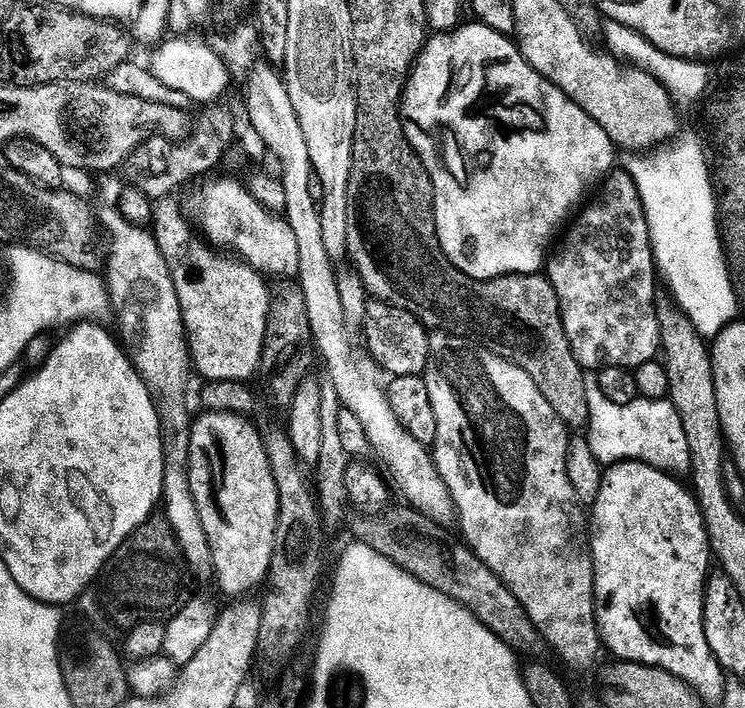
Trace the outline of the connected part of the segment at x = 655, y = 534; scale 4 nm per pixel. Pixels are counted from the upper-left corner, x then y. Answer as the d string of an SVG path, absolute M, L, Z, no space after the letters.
M620 463L609 467L607 471L603 473L601 478L601 489L598 490L598 498L590 507L590 514L592 514L592 544L590 540L590 559L592 561L592 598L596 602L596 629L600 631L600 638L605 649L608 648L613 652L615 659L620 662L627 662L629 664L644 664L647 668L661 668L663 672L668 672L671 676L676 676L681 680L683 676L688 676L688 683L692 680L700 680L700 676L704 676L704 660L712 655L709 646L707 646L706 636L703 633L703 598L704 587L706 581L706 571L704 567L707 566L708 560L710 564L710 549L708 546L708 536L704 532L704 520L700 516L700 508L696 504L696 497L692 495L691 491L687 487L684 488L680 485L679 479L673 478L671 475L667 475L662 472L657 472L655 469L642 464L642 463Z

